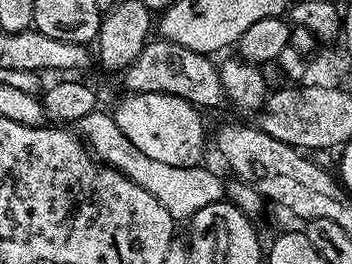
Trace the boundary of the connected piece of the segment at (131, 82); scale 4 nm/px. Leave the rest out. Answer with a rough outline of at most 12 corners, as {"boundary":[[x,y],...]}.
{"boundary":[[152,37],[122,77],[132,93],[222,103],[205,52]]}

